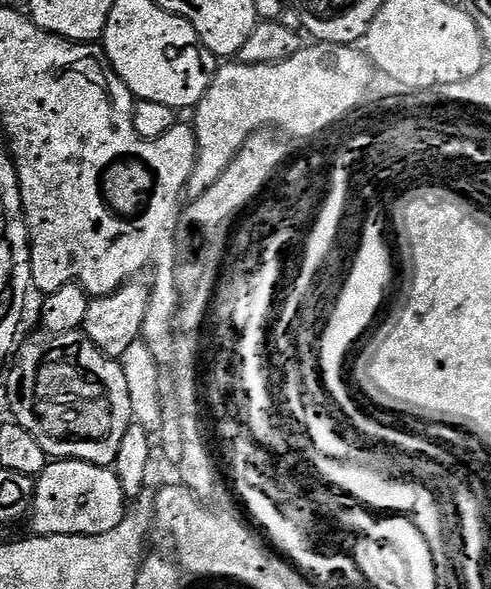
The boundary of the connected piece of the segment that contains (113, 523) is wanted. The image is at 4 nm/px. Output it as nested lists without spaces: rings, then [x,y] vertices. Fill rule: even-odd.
[[[55,459],[44,467],[35,481],[35,500],[31,503],[29,522],[32,534],[49,535],[105,535],[123,522],[129,512],[129,498],[123,493],[122,483],[114,468],[94,465],[88,461]]]

